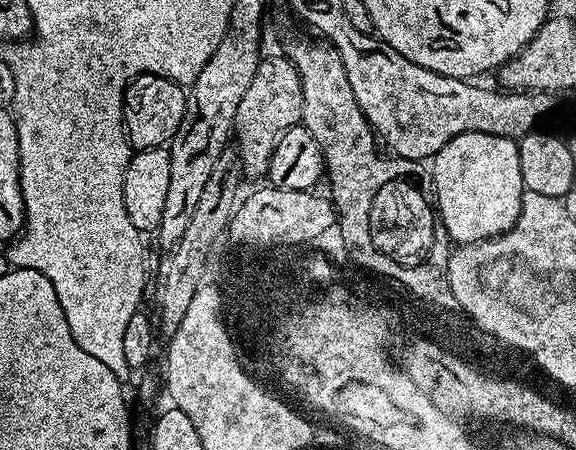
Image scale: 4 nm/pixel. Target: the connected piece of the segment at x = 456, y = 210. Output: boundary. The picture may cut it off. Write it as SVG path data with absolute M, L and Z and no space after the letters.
M484 132L462 133L434 155L430 166L436 186L435 210L453 244L481 243L483 239L506 233L518 221L526 188L522 181L520 148L515 138L487 135Z

